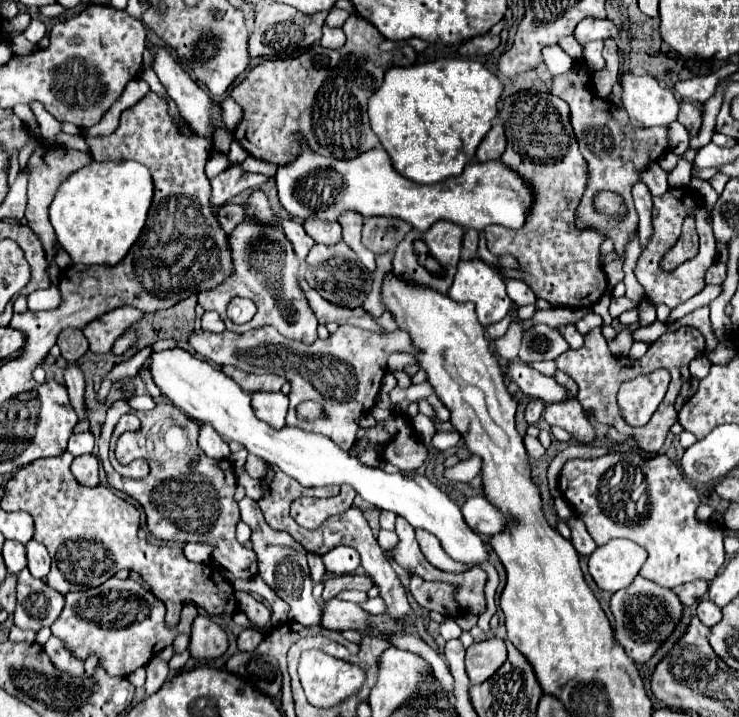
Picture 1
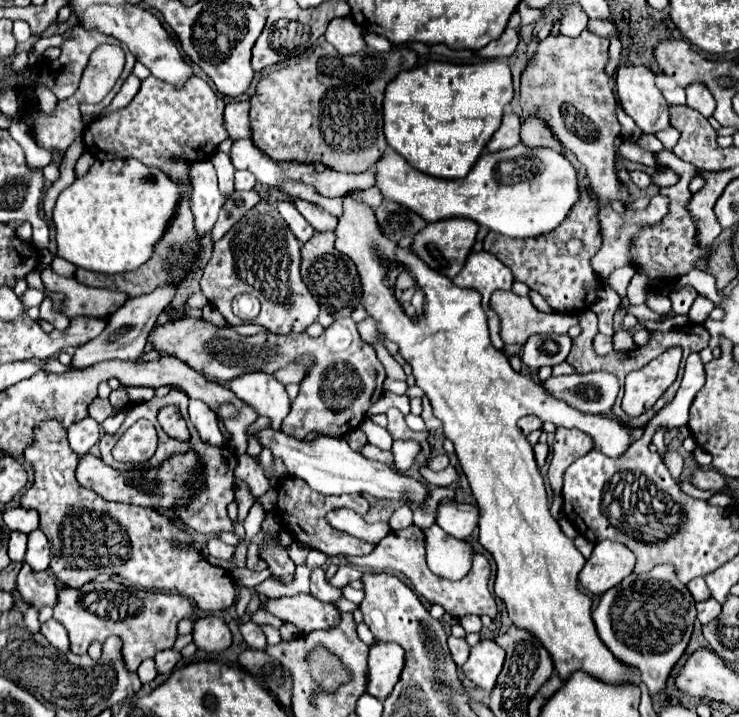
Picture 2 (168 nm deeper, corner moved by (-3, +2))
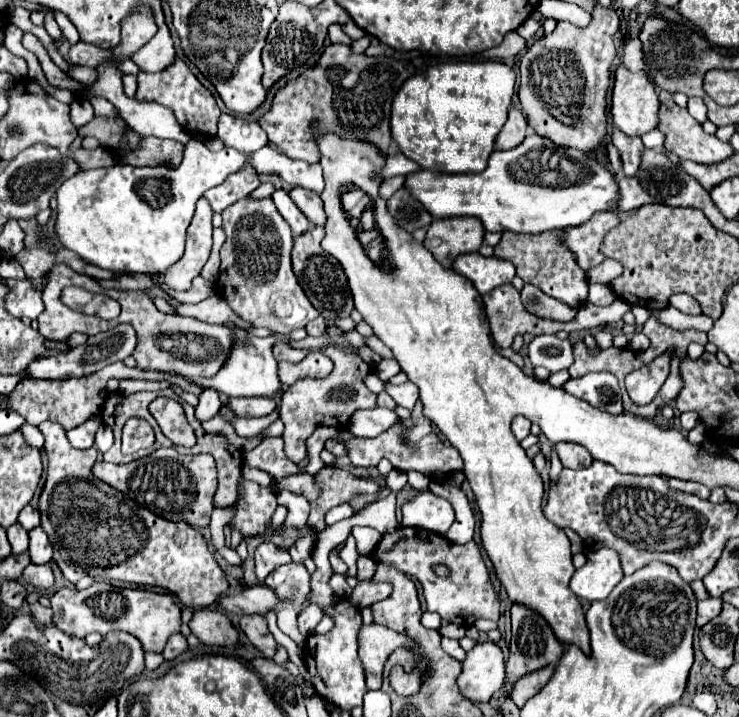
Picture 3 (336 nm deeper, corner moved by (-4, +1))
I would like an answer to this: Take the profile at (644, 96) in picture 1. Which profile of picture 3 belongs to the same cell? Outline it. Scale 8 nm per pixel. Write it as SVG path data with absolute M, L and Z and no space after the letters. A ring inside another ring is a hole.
M619 66L615 72L615 86L611 98L611 116L613 124L625 132L627 136L643 136L645 132L657 128L659 114L659 96L655 92L655 84L645 72L631 72L625 66Z

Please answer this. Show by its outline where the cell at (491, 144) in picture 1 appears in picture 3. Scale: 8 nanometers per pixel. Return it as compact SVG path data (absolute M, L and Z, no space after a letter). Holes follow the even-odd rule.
M509 108L509 118L495 140L495 150L511 150L519 146L527 132L527 118L517 108Z

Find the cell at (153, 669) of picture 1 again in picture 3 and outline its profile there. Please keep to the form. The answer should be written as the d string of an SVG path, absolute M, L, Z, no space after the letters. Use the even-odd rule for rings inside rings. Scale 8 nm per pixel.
M173 634L173 638L169 638L169 642L167 642L165 650L163 650L163 658L165 658L167 662L171 662L171 660L175 660L179 654L183 654L185 650L187 650L187 640L185 640L185 636L183 636L183 634Z

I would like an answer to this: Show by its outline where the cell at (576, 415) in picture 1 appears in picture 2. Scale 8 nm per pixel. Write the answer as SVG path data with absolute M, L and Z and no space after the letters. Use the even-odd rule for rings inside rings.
M556 429L556 437L554 437L554 457L548 469L548 481L554 489L554 493L562 491L562 475L564 471L582 455L586 455L588 451L594 449L594 443L590 437L586 437L586 433L578 431L578 429Z

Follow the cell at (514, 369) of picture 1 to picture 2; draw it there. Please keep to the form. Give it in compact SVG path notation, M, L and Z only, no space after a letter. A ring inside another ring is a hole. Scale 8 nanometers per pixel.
M594 371L586 375L562 375L544 381L544 387L568 405L580 409L582 413L610 415L612 405L618 395L618 379L612 373Z

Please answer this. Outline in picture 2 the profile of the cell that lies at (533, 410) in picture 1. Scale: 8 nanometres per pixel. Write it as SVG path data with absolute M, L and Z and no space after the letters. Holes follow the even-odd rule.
M522 417L522 419L518 421L518 429L520 429L524 435L528 435L528 433L540 429L540 427L542 427L542 421L540 421L538 417Z

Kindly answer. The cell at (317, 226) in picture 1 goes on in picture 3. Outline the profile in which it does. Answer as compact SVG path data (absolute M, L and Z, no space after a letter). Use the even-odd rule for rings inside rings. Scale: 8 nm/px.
M293 188L289 190L291 200L301 208L301 212L315 224L315 226L325 226L327 222L327 214L323 208L323 200L313 194L311 190L301 190L301 188Z

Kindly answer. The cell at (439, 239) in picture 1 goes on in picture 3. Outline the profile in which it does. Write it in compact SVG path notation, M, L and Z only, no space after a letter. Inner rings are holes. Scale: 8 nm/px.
M479 218L433 220L427 228L423 246L443 268L451 268L457 256L479 250L483 244L483 234L485 228L481 226Z

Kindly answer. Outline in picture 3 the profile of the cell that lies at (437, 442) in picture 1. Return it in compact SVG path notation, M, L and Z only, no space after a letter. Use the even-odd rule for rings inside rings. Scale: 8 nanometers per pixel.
M389 408L357 410L357 414L351 418L349 430L359 438L373 438L397 422L399 416Z

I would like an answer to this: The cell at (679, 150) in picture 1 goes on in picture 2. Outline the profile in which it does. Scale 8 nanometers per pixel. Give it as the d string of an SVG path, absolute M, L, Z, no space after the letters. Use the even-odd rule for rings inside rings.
M668 127L668 129L664 129L660 133L654 133L654 135L664 143L666 149L672 149L676 145L676 141L678 141L678 131L674 127Z

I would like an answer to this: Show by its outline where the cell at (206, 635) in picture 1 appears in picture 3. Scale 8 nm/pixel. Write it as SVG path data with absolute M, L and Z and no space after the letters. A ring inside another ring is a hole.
M197 610L189 628L207 646L231 646L237 642L237 630L231 620L217 610Z

